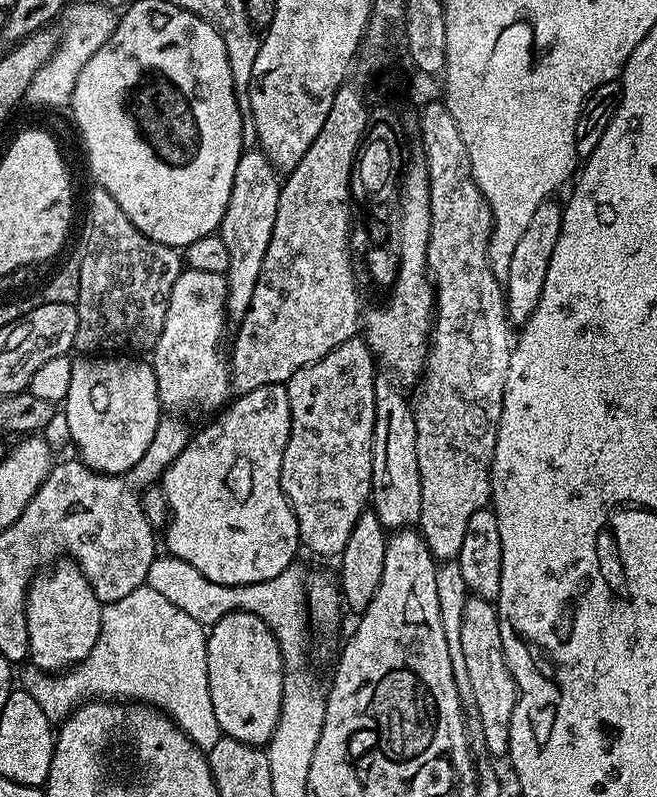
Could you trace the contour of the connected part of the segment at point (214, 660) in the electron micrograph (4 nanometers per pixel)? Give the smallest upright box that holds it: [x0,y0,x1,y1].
[206,612,284,745]

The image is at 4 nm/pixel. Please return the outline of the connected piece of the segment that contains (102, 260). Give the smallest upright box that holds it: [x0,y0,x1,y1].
[75,186,182,354]

